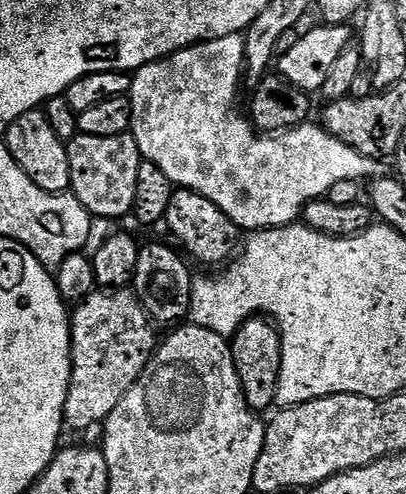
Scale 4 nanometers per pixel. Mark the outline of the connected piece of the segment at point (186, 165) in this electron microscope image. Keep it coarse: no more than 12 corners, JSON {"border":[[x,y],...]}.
{"border":[[242,34],[133,71],[145,161],[246,232],[386,162],[238,115]]}

